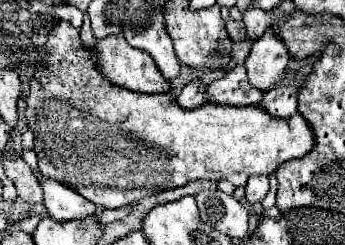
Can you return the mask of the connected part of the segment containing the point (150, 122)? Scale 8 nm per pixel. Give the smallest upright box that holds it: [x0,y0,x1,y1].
[19,22,315,208]

